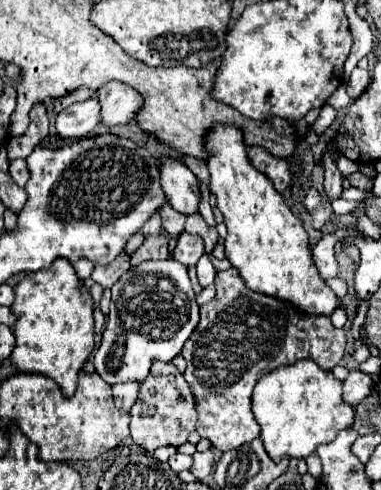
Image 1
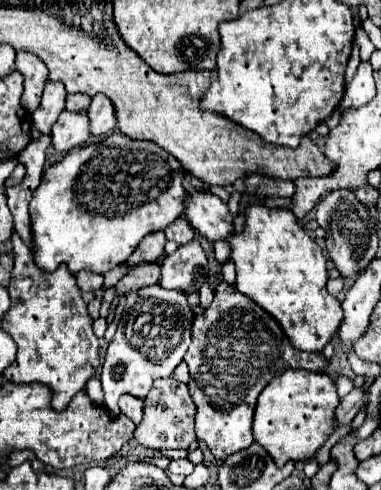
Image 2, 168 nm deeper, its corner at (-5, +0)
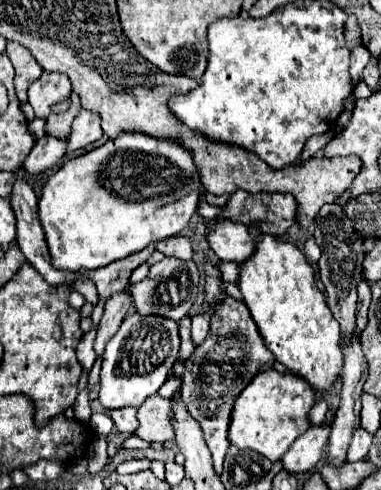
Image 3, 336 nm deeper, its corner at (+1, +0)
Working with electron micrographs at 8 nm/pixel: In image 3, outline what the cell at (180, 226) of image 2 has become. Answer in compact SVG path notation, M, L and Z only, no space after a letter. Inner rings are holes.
M170 237L166 241L160 241L156 243L156 249L160 253L164 253L166 257L178 257L178 259L192 259L192 247L190 247L190 241L186 237Z

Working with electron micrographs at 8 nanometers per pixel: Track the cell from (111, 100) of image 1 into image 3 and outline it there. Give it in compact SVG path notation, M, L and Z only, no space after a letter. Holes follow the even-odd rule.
M82 109L74 123L72 123L72 131L68 135L68 153L74 153L76 149L88 147L90 143L96 143L98 139L102 139L102 127L100 127L100 119L96 113Z

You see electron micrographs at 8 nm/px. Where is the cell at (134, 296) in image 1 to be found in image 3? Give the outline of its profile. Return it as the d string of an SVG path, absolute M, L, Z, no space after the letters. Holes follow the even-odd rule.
M132 313L120 325L120 331L108 341L102 361L102 385L98 401L106 411L120 407L140 407L148 395L154 395L166 381L168 369L178 355L178 323L162 317L140 317Z

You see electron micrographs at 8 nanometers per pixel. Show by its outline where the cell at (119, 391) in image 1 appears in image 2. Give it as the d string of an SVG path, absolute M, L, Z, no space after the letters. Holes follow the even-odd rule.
M122 395L120 397L120 409L134 423L138 423L142 419L142 399L134 399L134 395Z

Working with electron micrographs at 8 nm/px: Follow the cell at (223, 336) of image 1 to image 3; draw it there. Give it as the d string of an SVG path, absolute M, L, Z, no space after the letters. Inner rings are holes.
M228 299L218 305L212 313L210 333L202 347L198 347L192 359L186 363L186 371L182 377L182 397L192 413L192 417L200 423L204 431L204 441L212 453L214 471L222 473L224 455L230 447L228 443L228 425L232 403L236 395L250 383L250 379L264 369L270 369L274 363L274 355L264 347L264 341L256 329L256 323L250 317L248 307L242 301Z

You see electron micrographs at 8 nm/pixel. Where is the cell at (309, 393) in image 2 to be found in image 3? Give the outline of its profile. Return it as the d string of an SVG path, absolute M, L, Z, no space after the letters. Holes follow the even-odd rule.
M276 369L258 371L258 375L244 387L232 407L232 427L228 427L228 441L240 449L254 449L270 461L282 459L284 451L310 427L308 411L316 401L314 389L294 373L278 373Z

